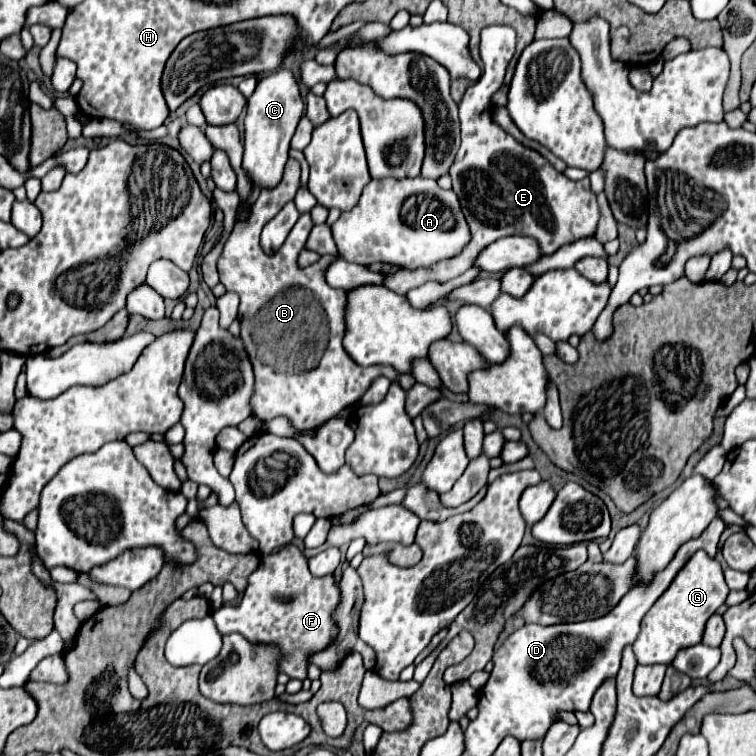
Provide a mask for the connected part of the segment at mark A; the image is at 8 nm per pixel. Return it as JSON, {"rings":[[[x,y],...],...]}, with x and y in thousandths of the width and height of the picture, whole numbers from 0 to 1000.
{"rings":[[[492,237],[471,274],[455,279],[439,298],[450,340],[476,351],[519,348],[532,356],[569,353],[585,343],[603,340],[622,319],[622,300],[608,279],[603,255],[582,250],[574,237]]]}

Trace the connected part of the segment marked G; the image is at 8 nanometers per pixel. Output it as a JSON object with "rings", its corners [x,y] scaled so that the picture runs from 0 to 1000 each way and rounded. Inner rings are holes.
{"rings":[[[921,729],[913,742],[897,755],[886,776],[870,790],[870,795],[852,813],[844,845],[839,848],[839,864],[847,880],[889,877],[902,856],[913,856],[929,848],[931,827],[939,813],[958,798],[963,787],[963,774],[958,769],[955,750],[947,739],[937,737],[934,729]]]}

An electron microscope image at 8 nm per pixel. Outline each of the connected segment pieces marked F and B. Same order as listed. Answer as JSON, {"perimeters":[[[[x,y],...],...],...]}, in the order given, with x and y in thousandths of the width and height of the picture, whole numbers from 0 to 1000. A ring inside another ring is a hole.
{"perimeters":[[[[386,718],[349,734],[339,755],[328,763],[328,776],[312,798],[296,798],[280,806],[278,816],[294,840],[317,837],[336,853],[362,853],[370,861],[368,888],[386,898],[402,901],[407,896],[407,874],[413,864],[431,858],[447,840],[447,827],[439,811],[450,800],[450,776],[442,761],[415,763],[407,755],[407,739]],[[386,790],[384,798],[370,795]]],[[[381,210],[373,239],[360,250],[344,253],[344,261],[339,263],[333,274],[331,292],[325,292],[325,298],[310,298],[296,324],[296,332],[288,343],[288,361],[291,361],[291,374],[302,385],[315,388],[317,393],[317,414],[315,414],[320,425],[317,443],[331,467],[331,478],[336,483],[336,496],[339,496],[339,517],[333,525],[336,549],[347,557],[352,557],[352,552],[378,549],[378,552],[386,552],[384,557],[389,557],[394,567],[415,567],[418,562],[434,557],[437,552],[444,552],[460,536],[468,536],[479,525],[479,520],[487,515],[489,504],[495,504],[495,499],[508,496],[520,504],[524,501],[524,493],[520,485],[512,483],[479,485],[458,467],[458,462],[452,462],[452,440],[458,433],[458,427],[452,425],[452,414],[455,414],[452,398],[458,398],[458,393],[452,393],[450,382],[439,382],[437,377],[431,377],[431,369],[426,366],[426,351],[437,345],[437,340],[429,337],[421,348],[410,351],[407,356],[394,356],[394,348],[392,348],[394,335],[402,329],[410,303],[415,300],[407,284],[399,284],[394,290],[394,298],[389,298],[381,316],[368,332],[362,332],[360,337],[352,337],[347,332],[344,327],[347,300],[381,266],[389,263],[394,250],[397,250],[397,216],[392,210]]]]}

